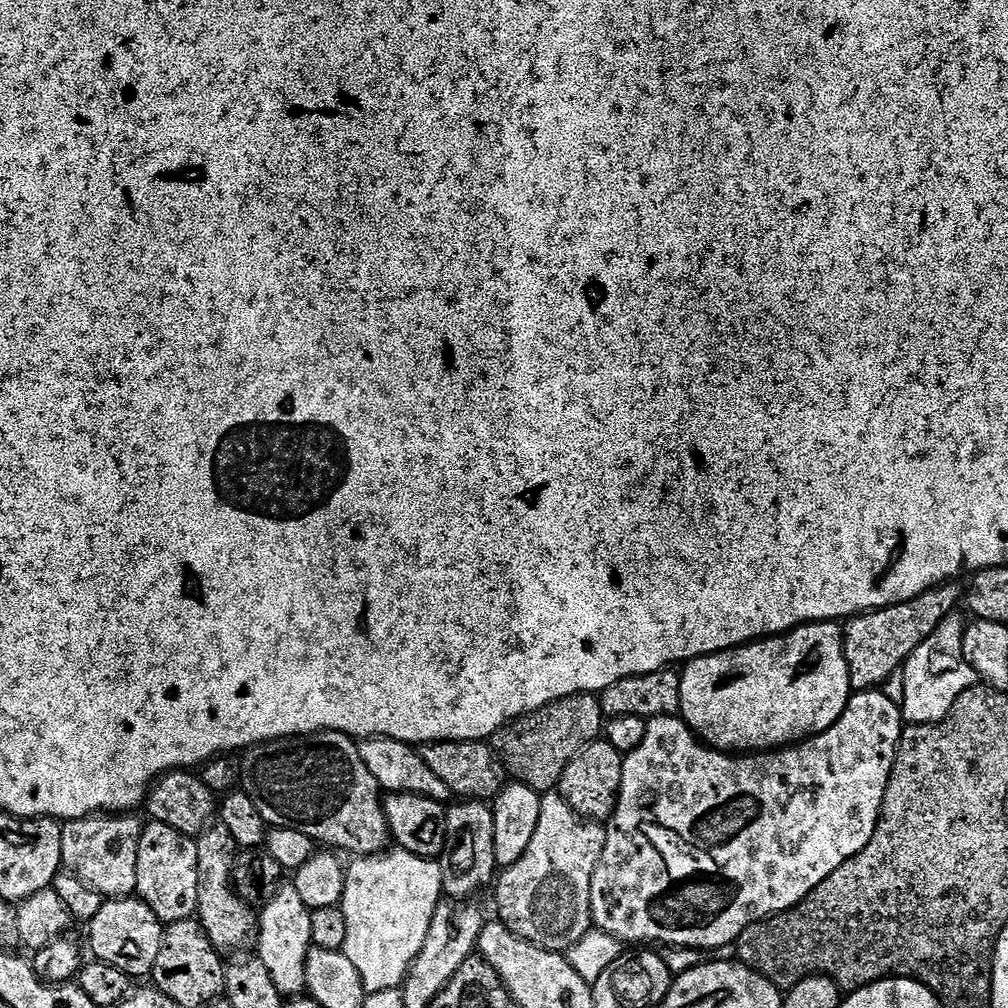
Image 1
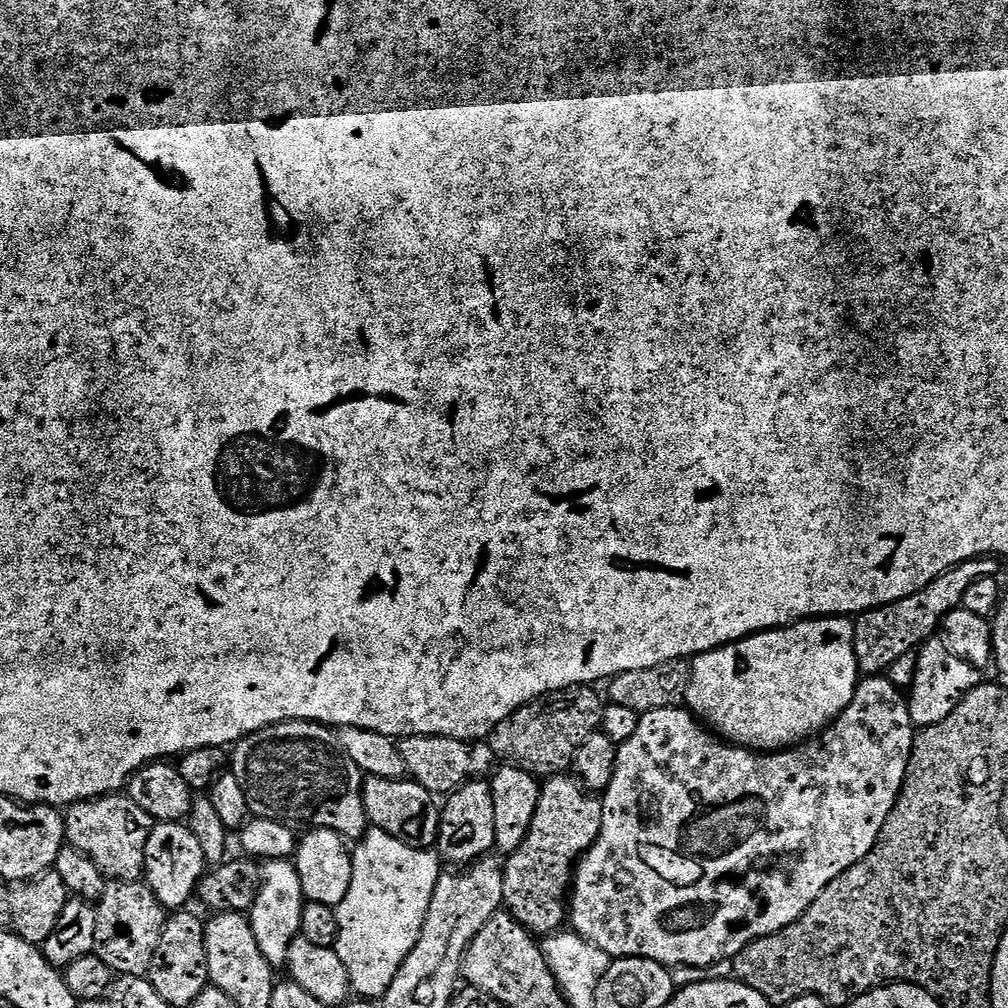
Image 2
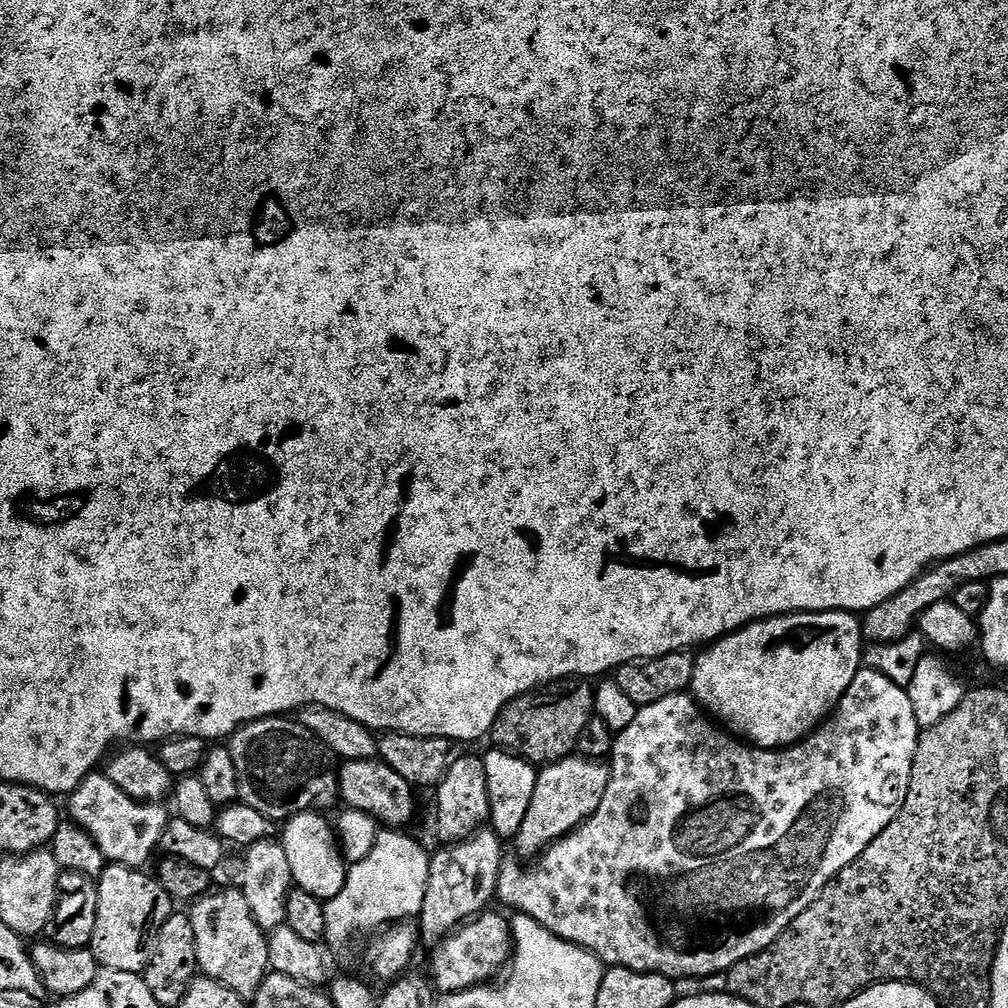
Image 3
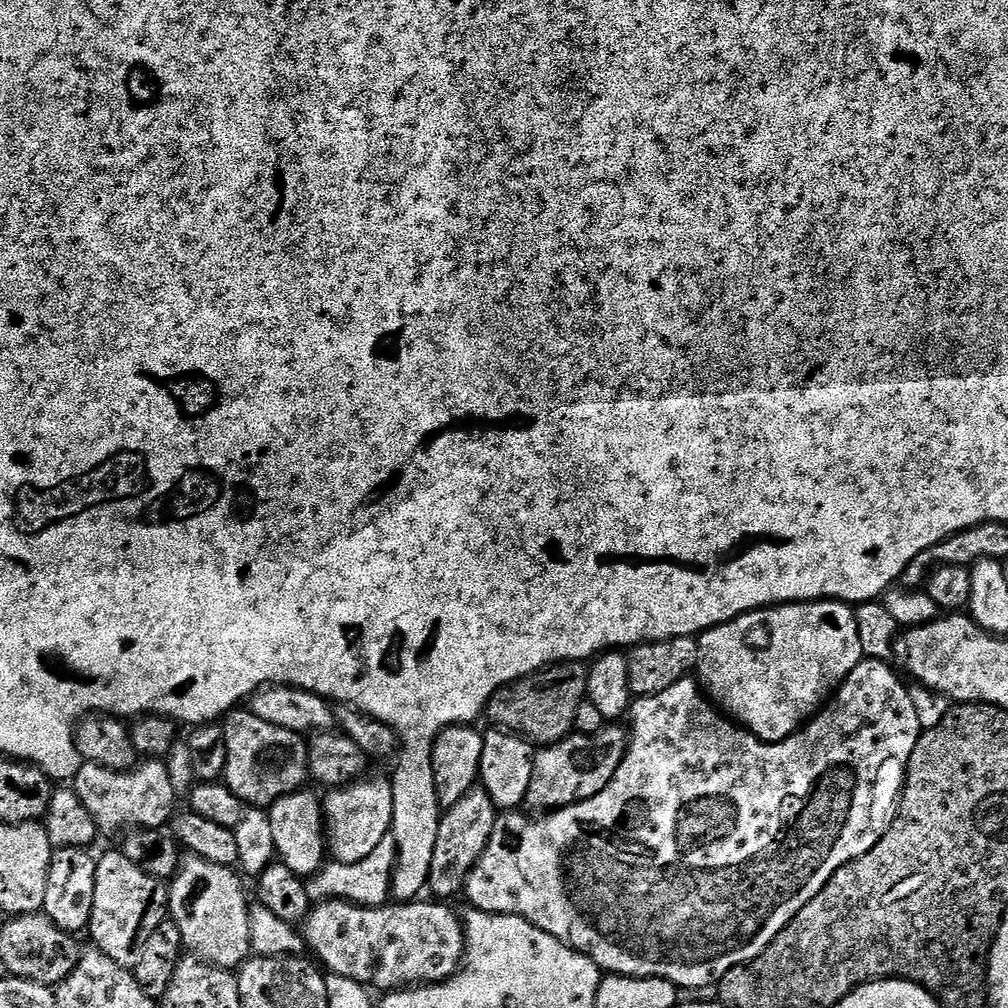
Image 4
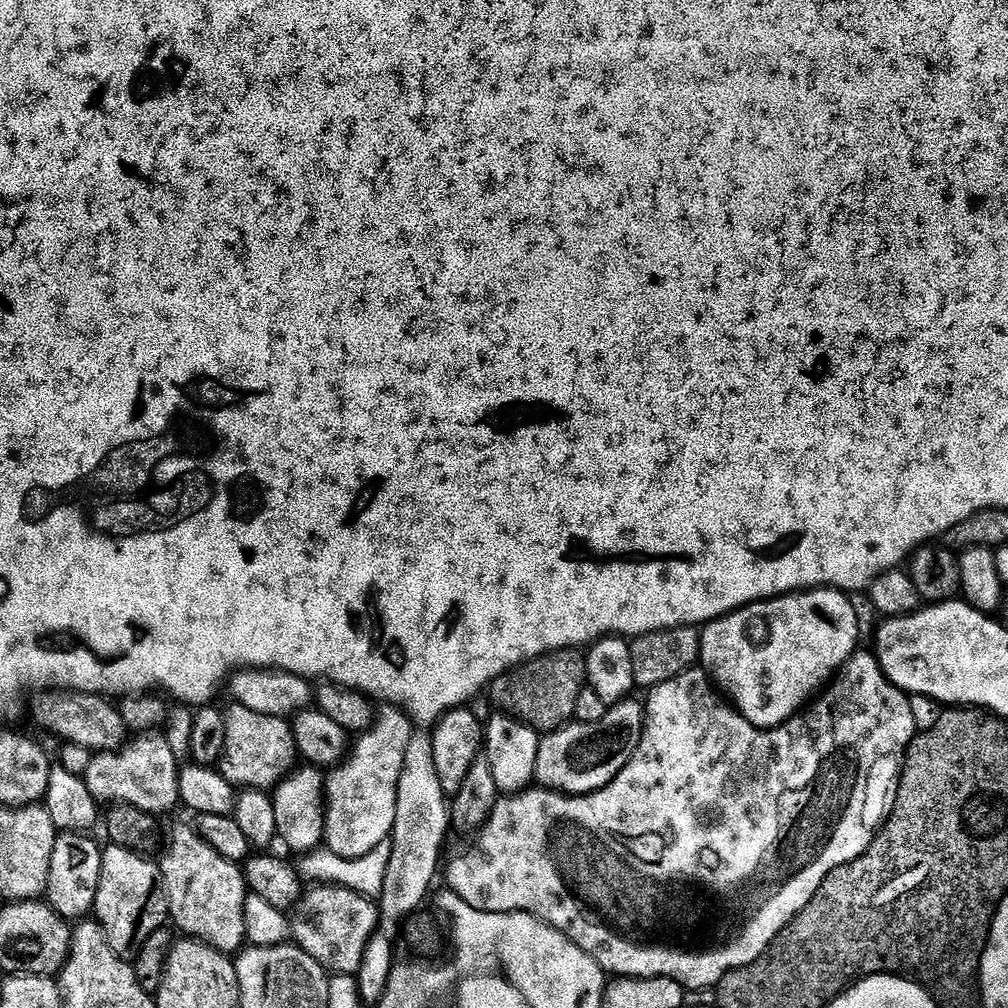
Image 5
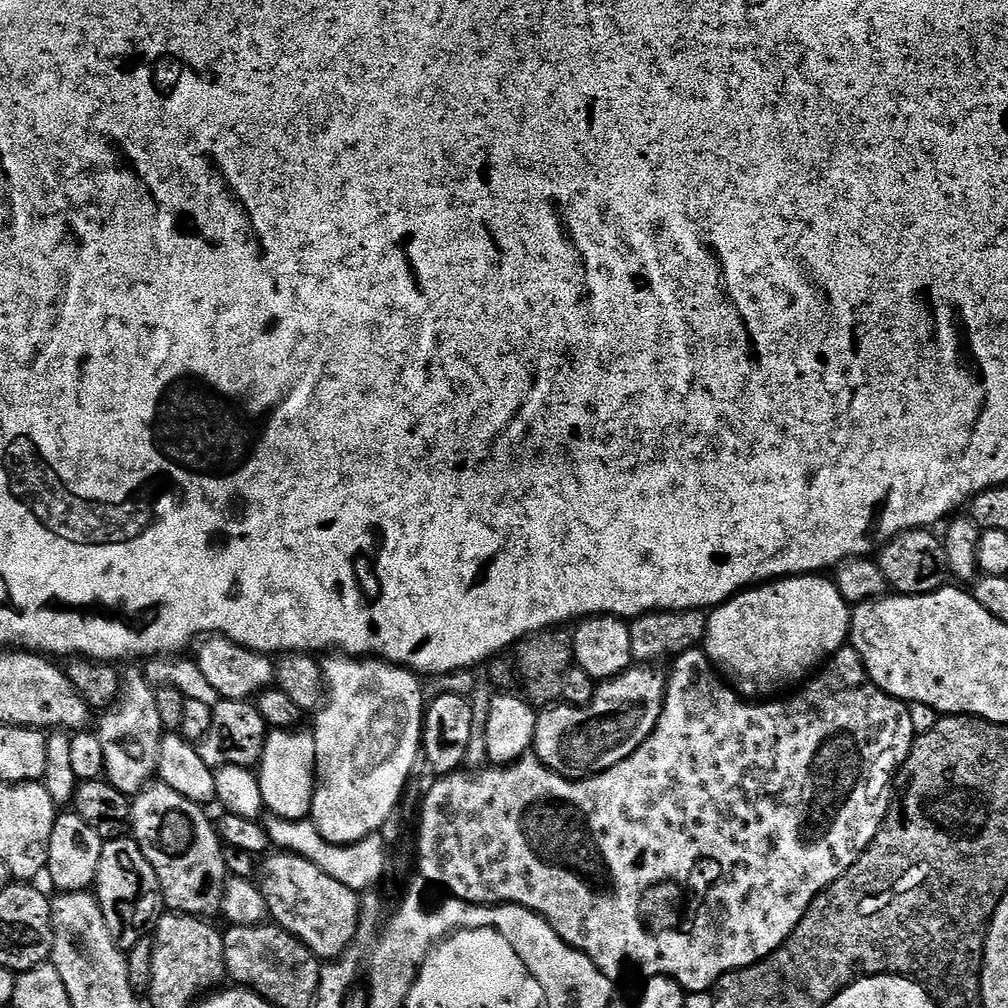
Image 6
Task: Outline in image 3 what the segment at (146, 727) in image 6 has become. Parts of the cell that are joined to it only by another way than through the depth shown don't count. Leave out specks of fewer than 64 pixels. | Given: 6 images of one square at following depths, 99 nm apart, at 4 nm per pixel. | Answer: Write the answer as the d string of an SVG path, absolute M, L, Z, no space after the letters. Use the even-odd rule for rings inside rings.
M93 774L83 780L67 797L68 812L73 823L76 823L98 842L105 861L114 864L125 864L127 868L145 867L144 863L160 847L160 839L166 830L170 812L163 803L145 802L130 798L106 774Z

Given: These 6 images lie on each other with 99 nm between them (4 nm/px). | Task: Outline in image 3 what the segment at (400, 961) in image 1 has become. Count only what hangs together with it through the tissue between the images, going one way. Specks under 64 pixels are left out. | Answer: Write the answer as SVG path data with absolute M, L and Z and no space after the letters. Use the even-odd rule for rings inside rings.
M400 830L377 831L376 841L366 858L348 869L348 877L338 895L324 904L326 944L344 948L359 932L375 933L397 922L419 917L426 898L429 853Z

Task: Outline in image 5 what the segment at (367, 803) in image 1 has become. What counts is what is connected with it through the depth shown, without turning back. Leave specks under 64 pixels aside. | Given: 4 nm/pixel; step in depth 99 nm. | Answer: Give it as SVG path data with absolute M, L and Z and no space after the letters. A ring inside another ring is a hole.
M235 702L229 705L224 712L226 744L222 750L218 770L237 789L275 789L276 785L293 769L292 762L298 758L289 721L283 716L258 714L254 710L246 710L246 706Z

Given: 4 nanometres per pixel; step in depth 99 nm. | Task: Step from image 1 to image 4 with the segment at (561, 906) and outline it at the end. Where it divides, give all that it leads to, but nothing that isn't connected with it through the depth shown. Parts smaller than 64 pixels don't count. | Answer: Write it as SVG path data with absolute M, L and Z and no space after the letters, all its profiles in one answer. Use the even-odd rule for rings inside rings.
M606 726L598 734L573 734L557 744L541 747L535 753L534 778L530 778L527 807L536 810L571 808L597 796L614 778L618 766L628 749L629 729Z

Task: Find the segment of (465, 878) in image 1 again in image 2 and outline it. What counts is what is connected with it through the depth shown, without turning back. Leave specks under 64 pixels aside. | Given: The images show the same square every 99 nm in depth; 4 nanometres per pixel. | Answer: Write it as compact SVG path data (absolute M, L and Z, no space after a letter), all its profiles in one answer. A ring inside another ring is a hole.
M487 779L472 780L443 801L440 809L440 833L436 839L439 855L452 866L467 866L483 860L496 847L494 838L494 798Z

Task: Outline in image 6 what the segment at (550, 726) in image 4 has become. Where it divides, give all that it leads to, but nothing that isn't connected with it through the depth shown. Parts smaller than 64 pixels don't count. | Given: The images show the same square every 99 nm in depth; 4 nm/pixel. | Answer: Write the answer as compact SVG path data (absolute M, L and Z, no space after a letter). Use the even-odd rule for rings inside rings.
M545 630L525 636L495 657L487 665L487 679L493 689L517 696L533 708L543 710L555 705L563 697L562 682L566 682L566 674L573 664L571 635L567 631L564 633L564 630Z

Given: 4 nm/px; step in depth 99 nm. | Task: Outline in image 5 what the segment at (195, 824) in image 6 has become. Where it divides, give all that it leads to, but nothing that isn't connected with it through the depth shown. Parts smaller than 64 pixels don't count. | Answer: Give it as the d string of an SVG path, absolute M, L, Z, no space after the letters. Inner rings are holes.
M191 823L176 824L168 832L168 845L158 856L160 873L164 879L164 892L168 895L168 915L177 929L181 928L185 937L200 940L214 946L220 952L239 953L246 944L246 924L244 922L244 898L246 887L240 864L232 864L218 850L202 839Z

